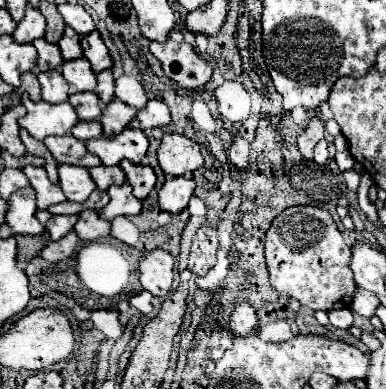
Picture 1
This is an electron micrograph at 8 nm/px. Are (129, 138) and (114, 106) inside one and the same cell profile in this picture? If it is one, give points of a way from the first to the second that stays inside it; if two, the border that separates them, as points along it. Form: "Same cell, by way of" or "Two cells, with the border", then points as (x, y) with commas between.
Two cells, with the border (103, 136), (107, 137), (108, 139), (114, 138), (116, 137), (116, 135), (119, 135), (125, 128), (128, 127)

